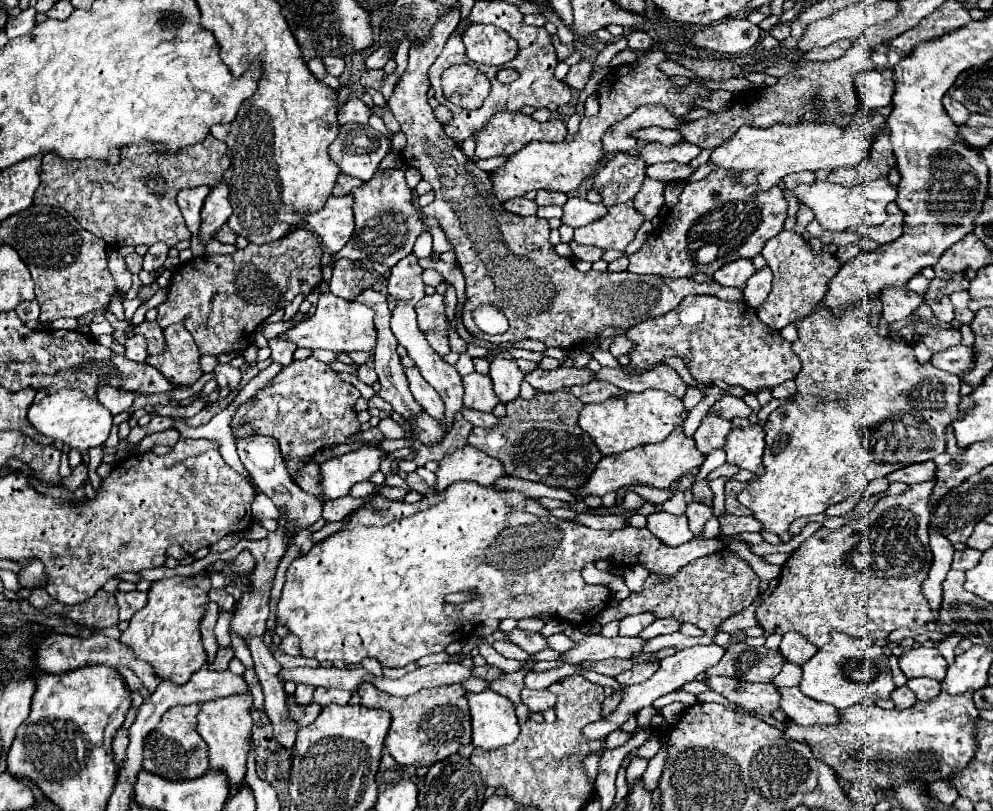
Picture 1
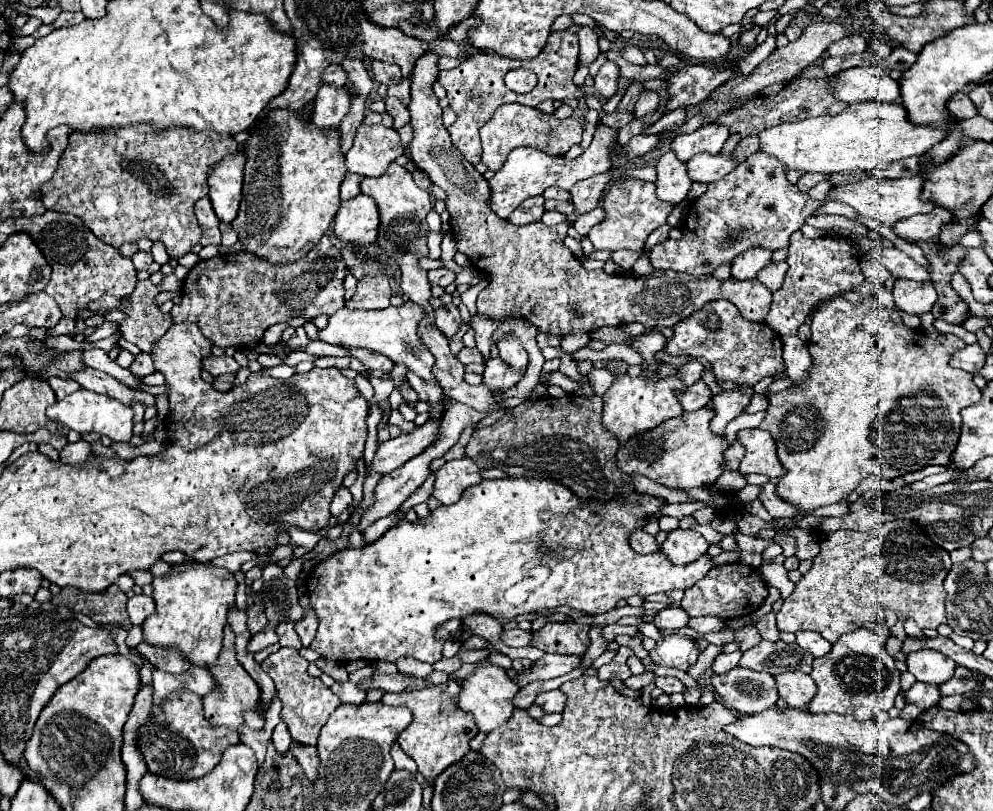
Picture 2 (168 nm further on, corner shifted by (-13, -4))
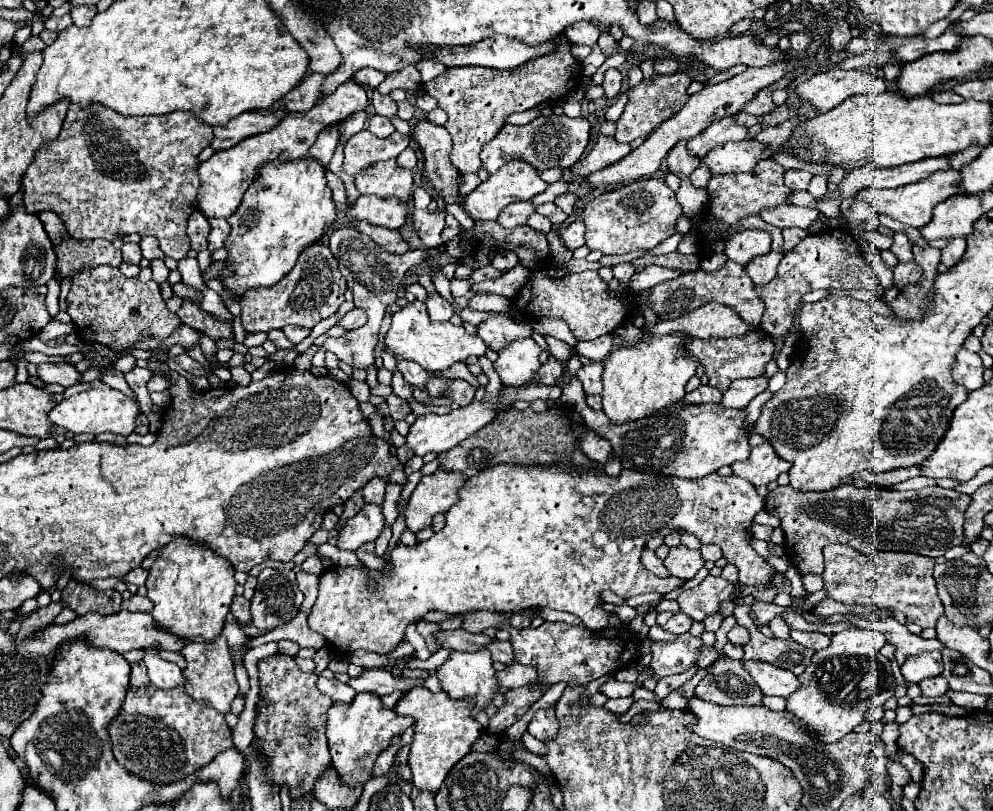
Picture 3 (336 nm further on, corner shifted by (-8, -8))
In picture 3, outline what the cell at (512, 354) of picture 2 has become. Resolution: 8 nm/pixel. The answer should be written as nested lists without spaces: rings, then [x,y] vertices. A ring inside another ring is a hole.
[[[490,313],[488,319],[478,325],[478,335],[482,335],[482,339],[486,339],[486,345],[490,349],[500,351],[502,347],[506,347],[506,343],[510,343],[514,339],[530,337],[532,327],[514,323],[512,319],[508,319],[502,313]]]

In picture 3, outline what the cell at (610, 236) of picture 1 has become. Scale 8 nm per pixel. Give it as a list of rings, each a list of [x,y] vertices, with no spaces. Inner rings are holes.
[[[662,177],[640,179],[612,191],[602,193],[584,207],[586,247],[598,249],[604,255],[624,255],[640,249],[654,249],[664,239],[676,233],[676,221],[682,215],[682,207],[676,201],[674,191]]]

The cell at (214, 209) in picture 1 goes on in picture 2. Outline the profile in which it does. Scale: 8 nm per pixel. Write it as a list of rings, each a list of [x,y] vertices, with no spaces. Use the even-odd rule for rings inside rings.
[[[245,153],[225,157],[209,175],[209,199],[223,223],[231,223],[237,215],[243,185]]]

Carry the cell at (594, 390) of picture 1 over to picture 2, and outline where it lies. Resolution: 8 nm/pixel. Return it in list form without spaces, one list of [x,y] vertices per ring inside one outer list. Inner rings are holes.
[[[591,369],[591,389],[597,397],[603,397],[613,381],[615,381],[615,375],[609,373],[607,369]]]

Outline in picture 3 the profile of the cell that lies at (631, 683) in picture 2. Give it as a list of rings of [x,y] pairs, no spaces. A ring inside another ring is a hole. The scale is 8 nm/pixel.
[[[608,679],[604,685],[600,685],[598,693],[606,695],[606,697],[630,697],[636,687],[638,687],[638,683],[620,683],[616,679]]]

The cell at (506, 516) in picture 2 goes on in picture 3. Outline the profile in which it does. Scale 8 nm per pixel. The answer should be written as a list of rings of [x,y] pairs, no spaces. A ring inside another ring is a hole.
[[[504,463],[504,465],[494,465],[488,469],[482,469],[478,475],[470,477],[464,487],[458,489],[458,501],[446,511],[446,527],[438,533],[434,533],[428,541],[416,543],[414,547],[406,547],[406,545],[396,545],[396,549],[392,551],[392,565],[388,563],[382,571],[372,571],[372,569],[356,569],[356,567],[332,567],[328,569],[324,575],[320,575],[320,593],[318,593],[318,601],[312,607],[310,615],[308,615],[308,625],[310,629],[318,631],[320,635],[324,635],[326,641],[330,641],[334,645],[334,649],[338,653],[350,653],[356,649],[366,649],[366,651],[374,651],[374,653],[382,653],[386,655],[388,651],[396,649],[400,641],[404,641],[404,631],[410,623],[418,623],[428,611],[498,611],[498,613],[512,613],[512,611],[520,611],[520,609],[556,609],[556,611],[566,611],[572,613],[576,617],[582,619],[582,623],[592,629],[592,631],[602,631],[608,627],[608,613],[604,609],[600,609],[600,597],[598,593],[604,589],[614,591],[618,597],[628,599],[640,593],[650,593],[656,591],[660,595],[670,593],[678,587],[682,587],[684,583],[680,579],[668,577],[668,579],[660,579],[654,577],[654,573],[646,571],[646,567],[642,567],[640,561],[640,553],[644,549],[644,545],[648,543],[648,539],[656,537],[662,531],[662,537],[666,537],[666,533],[672,531],[689,532],[696,536],[702,544],[716,544],[722,549],[723,556],[728,563],[734,564],[739,570],[739,582],[746,586],[771,585],[776,569],[764,559],[760,557],[754,547],[750,545],[750,541],[754,539],[752,535],[752,519],[758,511],[764,511],[766,507],[766,499],[760,497],[756,493],[756,487],[752,483],[748,483],[742,477],[730,475],[730,477],[722,477],[718,473],[714,475],[706,475],[702,479],[678,479],[678,477],[668,477],[668,475],[646,475],[640,471],[630,471],[630,469],[622,469],[622,473],[618,477],[608,477],[602,469],[598,471],[570,471],[562,465],[550,465],[550,467],[542,467],[542,465],[512,465],[512,463]],[[368,577],[374,577],[378,581],[378,589],[376,593],[370,593],[366,587]]]

